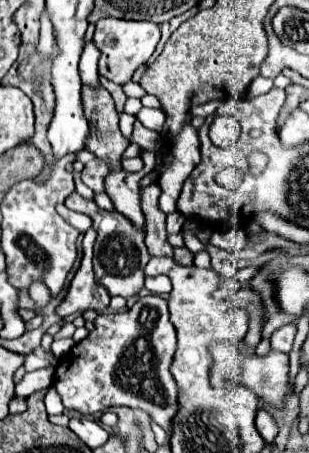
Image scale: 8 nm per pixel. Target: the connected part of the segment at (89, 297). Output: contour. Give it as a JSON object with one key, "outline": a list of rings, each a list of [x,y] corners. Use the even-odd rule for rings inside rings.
{"outline":[[[89,229],[83,237],[83,259],[81,265],[71,279],[71,285],[65,293],[65,299],[57,305],[55,313],[59,317],[67,317],[73,313],[83,313],[87,309],[103,311],[109,305],[109,293],[97,283],[93,275],[93,243],[95,243],[95,231]]]}

